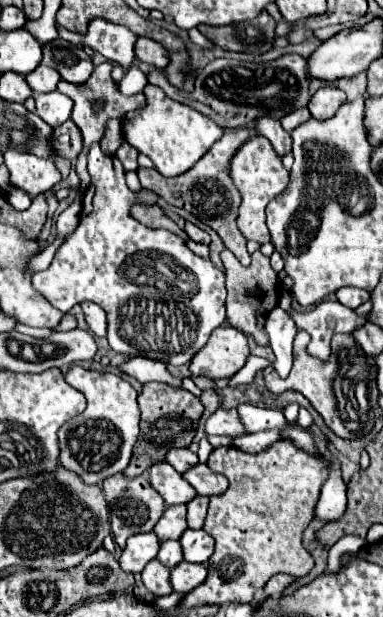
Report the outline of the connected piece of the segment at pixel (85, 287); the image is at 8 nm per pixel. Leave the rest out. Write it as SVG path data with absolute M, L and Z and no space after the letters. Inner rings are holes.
M95 142L95 146L89 148L89 156L87 156L87 168L89 168L89 174L91 174L91 186L87 188L85 196L83 196L83 210L81 210L81 224L77 226L77 230L61 244L61 248L57 250L51 266L47 270L35 272L32 275L32 284L55 306L55 308L61 310L63 314L67 314L75 304L81 304L81 302L95 302L99 304L105 312L107 312L107 340L109 340L109 346L115 350L115 352L121 352L121 354L127 354L127 356L143 356L143 358L151 358L151 360L161 360L165 364L175 364L175 366L181 366L181 364L189 364L191 358L207 344L211 332L223 324L225 320L225 298L227 298L227 290L225 290L225 274L221 270L217 270L209 258L201 258L201 256L195 256L183 242L181 236L169 232L169 230L153 230L153 228L147 228L143 226L141 222L137 222L131 214L129 214L129 208L139 202L139 200L157 200L157 194L149 192L149 190L141 190L139 194L133 192L127 188L125 184L125 170L121 166L121 162L115 158L115 156L107 156L101 152L99 144Z

